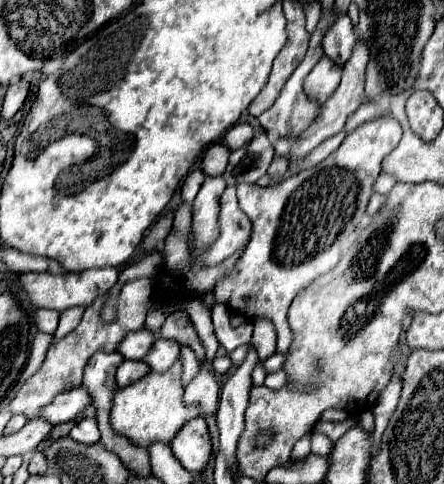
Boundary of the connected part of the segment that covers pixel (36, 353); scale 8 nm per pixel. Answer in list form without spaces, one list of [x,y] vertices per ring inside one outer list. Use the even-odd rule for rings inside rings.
[[[37,333],[37,335],[35,335],[33,345],[31,345],[31,355],[29,355],[29,359],[27,359],[21,375],[19,375],[17,385],[21,385],[29,375],[33,375],[33,373],[39,371],[43,359],[45,359],[45,353],[47,353],[47,349],[49,349],[49,345],[51,345],[51,341],[53,341],[53,337],[47,335],[47,333]]]

